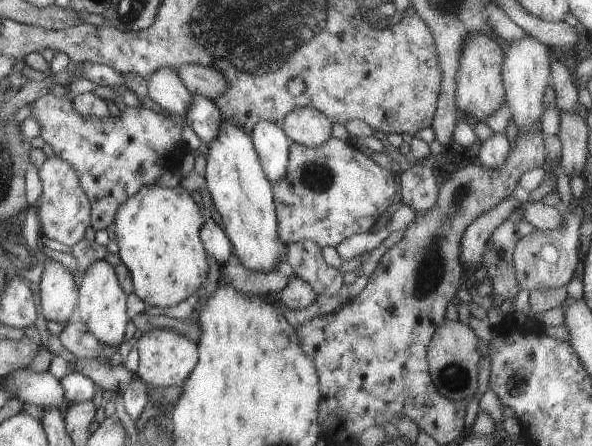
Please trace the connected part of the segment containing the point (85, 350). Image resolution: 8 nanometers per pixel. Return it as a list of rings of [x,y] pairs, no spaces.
[[[79,318],[70,321],[59,337],[62,346],[80,359],[100,357],[110,359],[118,349],[118,346],[108,346],[96,340]]]

